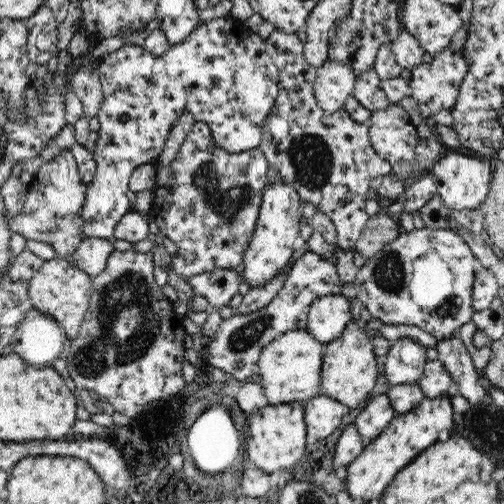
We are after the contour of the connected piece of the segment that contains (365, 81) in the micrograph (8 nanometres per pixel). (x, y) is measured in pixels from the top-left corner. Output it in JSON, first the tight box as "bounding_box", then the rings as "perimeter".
{"bounding_box":[353,69,391,111],"perimeter":[[[375,69],[364,71],[356,80],[353,89],[353,98],[356,98],[360,104],[371,111],[379,111],[388,108],[391,103],[381,88],[381,79],[378,77]]]}

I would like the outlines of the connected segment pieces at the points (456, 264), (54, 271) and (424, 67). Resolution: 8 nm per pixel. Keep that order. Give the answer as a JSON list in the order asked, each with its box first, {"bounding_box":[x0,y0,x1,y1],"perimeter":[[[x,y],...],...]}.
[{"bounding_box":[354,229,483,340],"perimeter":[[[450,229],[412,230],[399,235],[380,252],[365,259],[364,264],[354,276],[356,298],[376,321],[385,325],[414,325],[432,333],[437,340],[450,338],[452,332],[459,330],[472,318],[472,290],[474,280],[483,264],[475,257],[469,244]]]},{"bounding_box":[28,257,93,340],"perimeter":[[[55,257],[44,261],[37,273],[30,279],[28,296],[33,308],[52,317],[64,329],[69,340],[76,338],[84,317],[88,315],[89,298],[93,291],[93,278],[82,272],[66,259]]]},{"bounding_box":[409,46,468,120],"perimeter":[[[449,46],[437,55],[433,55],[430,63],[422,63],[411,70],[412,82],[409,86],[412,88],[412,99],[418,103],[422,118],[431,120],[440,110],[451,110],[458,99],[466,70],[468,70],[468,61],[464,59],[464,55],[453,54]]]}]

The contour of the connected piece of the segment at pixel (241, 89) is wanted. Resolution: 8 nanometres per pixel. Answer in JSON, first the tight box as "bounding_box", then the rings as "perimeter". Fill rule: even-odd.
{"bounding_box":[81,19,280,239],"perimeter":[[[221,19],[212,21],[201,21],[196,24],[196,28],[188,34],[180,44],[172,44],[170,48],[164,52],[164,54],[156,55],[148,52],[143,46],[137,44],[124,44],[114,52],[106,55],[99,64],[99,78],[101,81],[102,90],[104,91],[104,102],[100,107],[98,118],[100,120],[100,130],[98,130],[98,139],[92,146],[93,153],[96,161],[96,172],[92,182],[87,185],[84,206],[82,207],[81,217],[84,219],[83,233],[86,237],[90,238],[105,238],[105,239],[115,239],[115,229],[117,223],[120,222],[124,214],[126,214],[131,205],[128,203],[126,198],[126,192],[128,192],[129,178],[133,173],[135,168],[138,166],[148,163],[155,163],[159,156],[164,150],[166,138],[170,134],[174,124],[178,122],[178,119],[185,112],[190,112],[193,117],[198,122],[204,122],[208,125],[211,135],[213,136],[214,142],[231,153],[240,153],[244,150],[250,150],[254,148],[259,148],[260,141],[262,140],[263,124],[266,117],[270,114],[274,103],[280,92],[279,84],[279,70],[274,64],[274,61],[268,56],[267,50],[264,46],[264,40],[259,34],[253,34],[250,29],[244,29],[238,20],[231,19]],[[244,33],[248,34],[248,40],[241,38]]]}

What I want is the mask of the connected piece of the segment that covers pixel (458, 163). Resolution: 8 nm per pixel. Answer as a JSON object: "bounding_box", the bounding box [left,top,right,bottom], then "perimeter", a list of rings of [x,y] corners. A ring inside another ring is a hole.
{"bounding_box":[428,153,493,213],"perimeter":[[[448,153],[434,162],[428,174],[435,179],[437,194],[448,208],[457,211],[466,208],[477,213],[479,206],[490,192],[493,167],[490,166],[490,160],[486,161],[462,153]]]}

